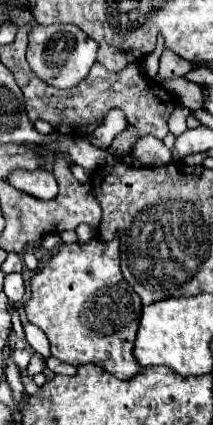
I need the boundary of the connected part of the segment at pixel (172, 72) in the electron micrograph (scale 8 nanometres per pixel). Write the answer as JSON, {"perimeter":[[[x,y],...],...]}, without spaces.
{"perimeter":[[[162,52],[162,56],[160,56],[160,70],[158,70],[160,80],[178,78],[178,76],[186,76],[190,70],[194,70],[194,66],[192,66],[190,62],[180,60],[176,54]]]}

